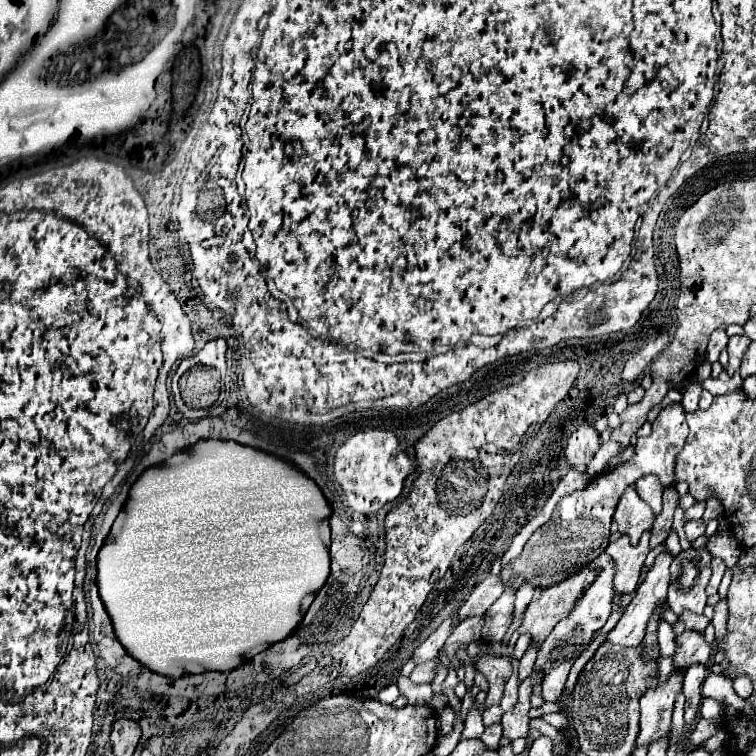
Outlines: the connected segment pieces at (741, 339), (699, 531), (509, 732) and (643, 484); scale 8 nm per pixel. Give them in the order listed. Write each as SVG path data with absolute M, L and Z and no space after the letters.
M732 336L730 342L728 342L728 354L730 354L730 364L728 364L728 374L732 376L738 368L740 368L740 362L742 362L742 356L744 352L748 350L748 346L752 344L752 340L748 336Z
M690 520L690 522L684 524L684 532L686 532L686 538L688 538L690 542L694 542L696 538L704 536L704 532L706 532L706 524L704 524L702 520Z
M532 672L518 688L518 704L502 716L504 736L510 740L524 738L528 734L528 712L530 712L530 696L534 684L540 684L540 672Z
M642 476L634 486L636 486L636 492L640 494L640 498L644 502L648 502L652 512L658 516L662 510L662 490L664 490L660 480L656 476Z

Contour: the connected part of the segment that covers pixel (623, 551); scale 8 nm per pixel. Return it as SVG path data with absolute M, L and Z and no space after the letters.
M650 530L644 532L644 536L640 538L640 542L636 546L630 544L628 536L620 536L616 542L610 542L606 552L612 556L612 560L616 562L616 576L614 576L614 592L634 592L638 578L640 578L640 570L644 566L644 560L650 552L648 546L650 540Z

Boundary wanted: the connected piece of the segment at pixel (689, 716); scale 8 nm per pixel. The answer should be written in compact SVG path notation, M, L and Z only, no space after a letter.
M692 664L692 668L686 670L684 676L684 686L682 692L686 696L686 708L684 708L684 718L686 724L694 724L700 700L702 700L702 682L706 678L706 666L704 664Z

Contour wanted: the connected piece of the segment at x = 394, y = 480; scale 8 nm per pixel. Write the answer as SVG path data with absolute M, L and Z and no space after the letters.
M388 430L356 432L338 448L334 458L334 478L342 486L348 506L362 514L378 512L386 502L396 500L403 490L406 477L416 471L417 465L406 456L396 436Z

